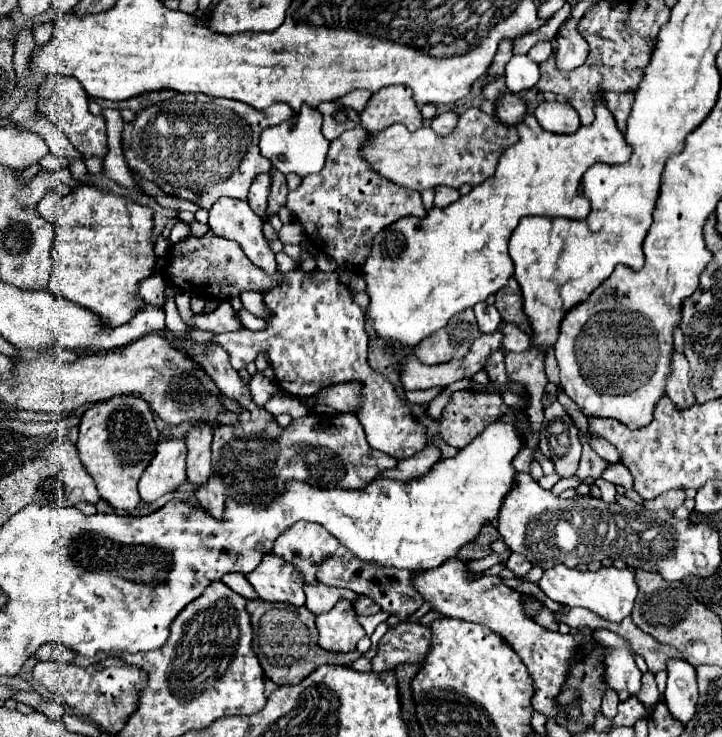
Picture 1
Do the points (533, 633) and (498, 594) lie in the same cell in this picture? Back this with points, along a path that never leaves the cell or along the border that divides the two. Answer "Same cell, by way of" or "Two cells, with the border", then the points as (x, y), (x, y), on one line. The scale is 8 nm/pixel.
Same cell, by way of (509, 619)

